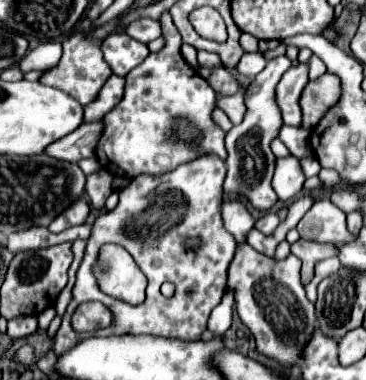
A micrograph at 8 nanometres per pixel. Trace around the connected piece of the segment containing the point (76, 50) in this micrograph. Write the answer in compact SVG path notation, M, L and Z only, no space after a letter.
M78 33L78 35L72 35L70 39L66 39L62 45L64 45L64 55L62 55L60 63L54 69L46 71L40 79L40 83L62 89L62 91L70 93L72 97L76 97L82 105L88 105L98 95L98 91L102 89L106 77L110 77L110 73L112 73L108 69L108 63L102 57L100 41L98 39L90 41L82 33Z

